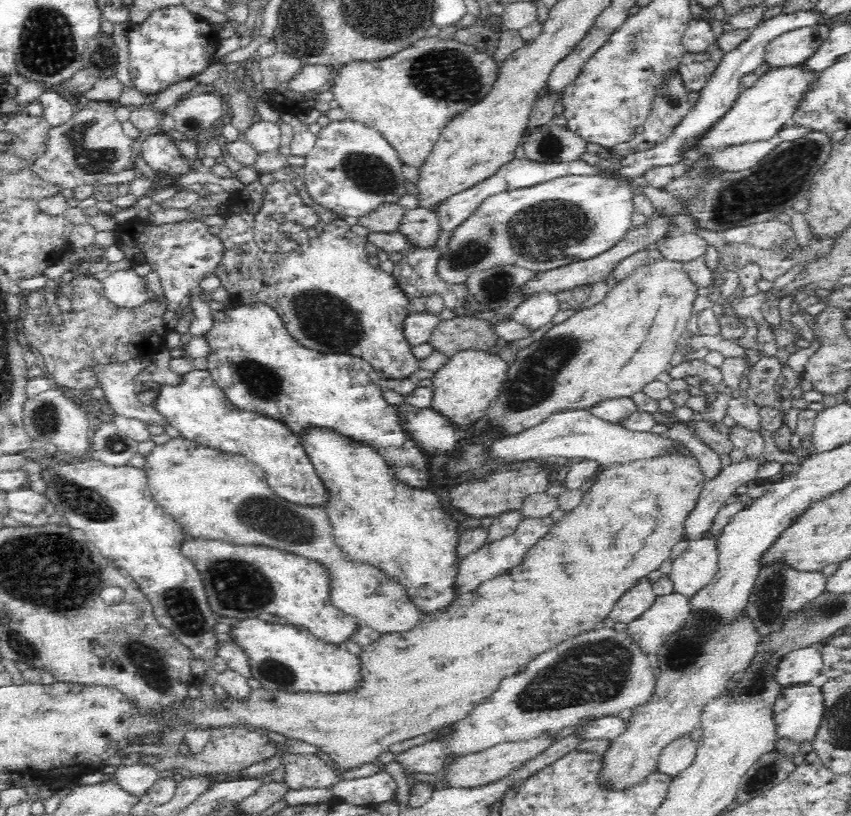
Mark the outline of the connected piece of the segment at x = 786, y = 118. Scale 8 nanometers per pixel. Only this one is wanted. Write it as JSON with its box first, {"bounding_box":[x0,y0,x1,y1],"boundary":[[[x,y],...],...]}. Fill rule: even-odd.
{"bounding_box":[691,61,821,157],"boundary":[[[806,61],[794,66],[771,68],[759,78],[753,88],[739,94],[732,109],[722,117],[722,120],[718,120],[718,124],[710,133],[703,137],[704,141],[696,148],[696,152],[691,153],[691,157],[706,151],[714,152],[722,146],[756,142],[756,140],[769,141],[774,134],[779,135],[803,108],[807,95],[817,90],[821,74],[811,70]]]}

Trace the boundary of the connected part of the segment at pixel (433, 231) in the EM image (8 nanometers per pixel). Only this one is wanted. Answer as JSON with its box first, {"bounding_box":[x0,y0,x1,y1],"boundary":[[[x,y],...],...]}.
{"bounding_box":[400,208,442,247],"boundary":[[[414,208],[405,212],[400,231],[407,234],[414,247],[427,247],[438,242],[438,232],[442,230],[442,221],[436,210]]]}

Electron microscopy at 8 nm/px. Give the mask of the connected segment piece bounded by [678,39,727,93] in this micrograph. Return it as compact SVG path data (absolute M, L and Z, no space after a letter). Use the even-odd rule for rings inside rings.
M713 39L702 52L685 50L680 57L678 70L686 87L700 93L714 77L726 53L718 44L718 39Z

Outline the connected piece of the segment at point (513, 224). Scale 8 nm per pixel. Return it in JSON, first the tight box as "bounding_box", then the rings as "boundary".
{"bounding_box":[438,175,641,283],"boundary":[[[568,175],[559,176],[558,178],[547,180],[546,182],[534,185],[530,188],[520,188],[516,190],[511,190],[508,192],[502,192],[494,196],[492,199],[486,200],[478,211],[470,216],[468,220],[465,220],[460,226],[452,230],[452,236],[449,240],[447,248],[445,248],[444,256],[442,260],[438,262],[438,273],[442,278],[446,279],[450,283],[461,283],[465,282],[468,278],[470,272],[474,270],[485,269],[486,267],[491,267],[492,265],[497,265],[500,263],[510,263],[516,266],[522,266],[522,268],[527,268],[531,270],[533,274],[549,271],[553,268],[565,267],[568,264],[578,262],[581,260],[590,260],[602,254],[603,252],[608,252],[617,242],[620,242],[626,233],[634,226],[634,214],[636,214],[637,209],[634,208],[634,197],[641,191],[640,182],[638,179],[633,178],[613,178],[602,176],[586,176],[586,175]]]}

